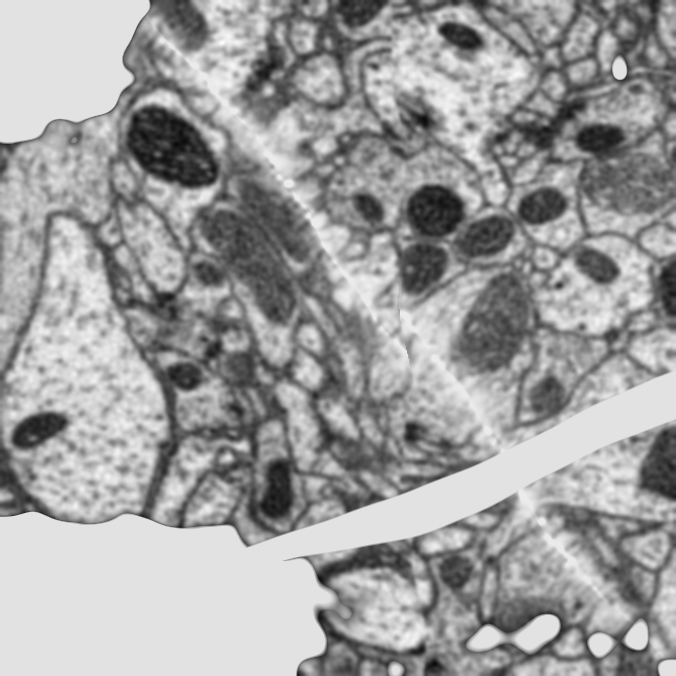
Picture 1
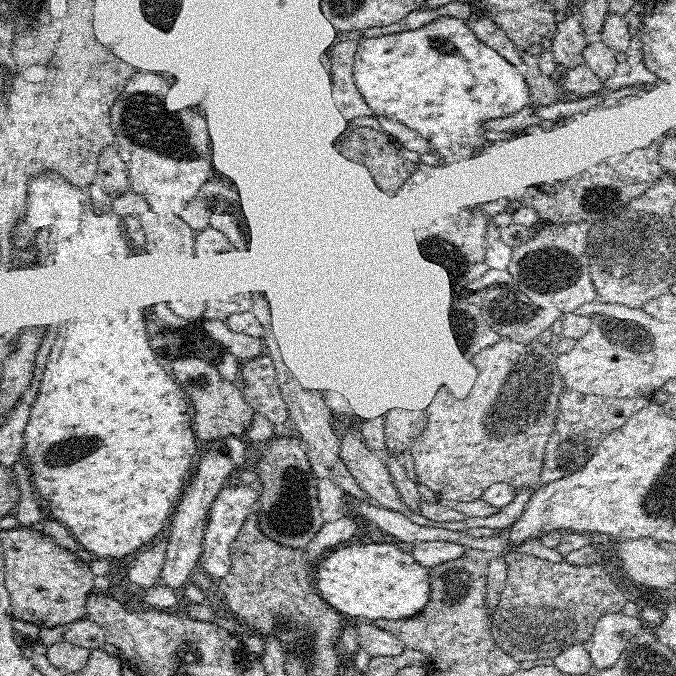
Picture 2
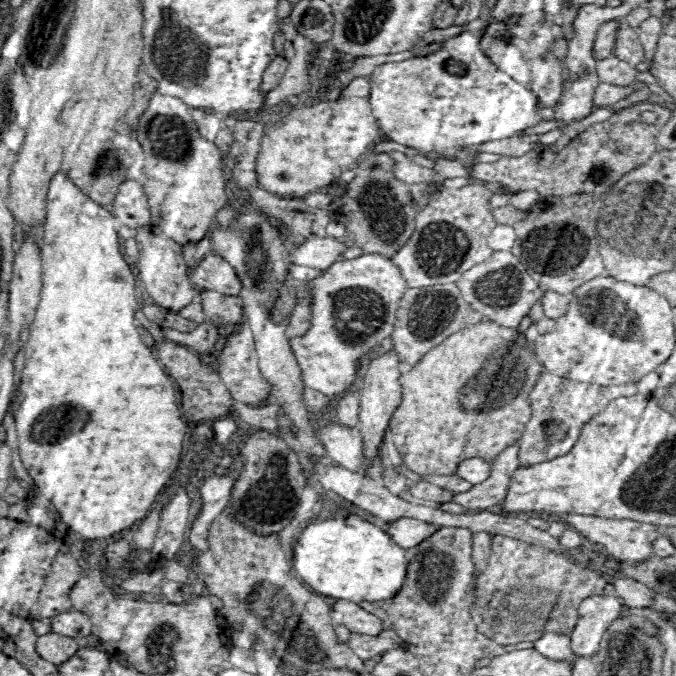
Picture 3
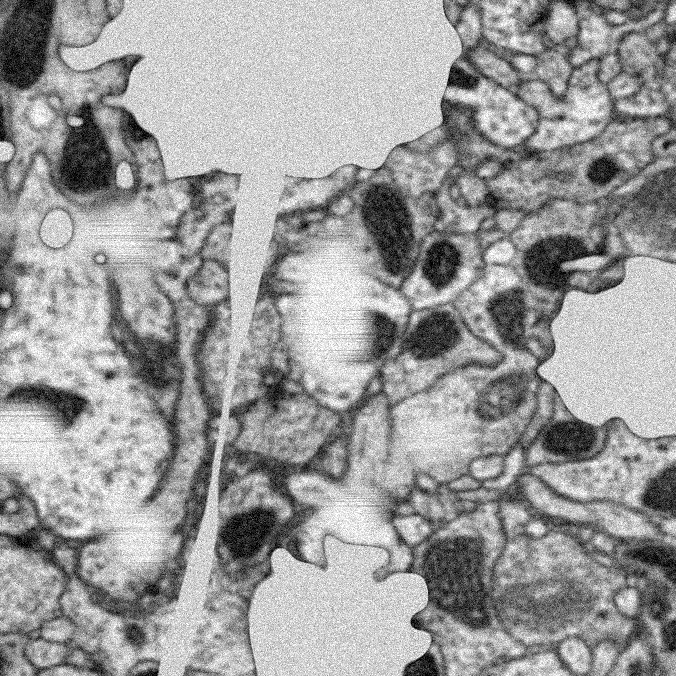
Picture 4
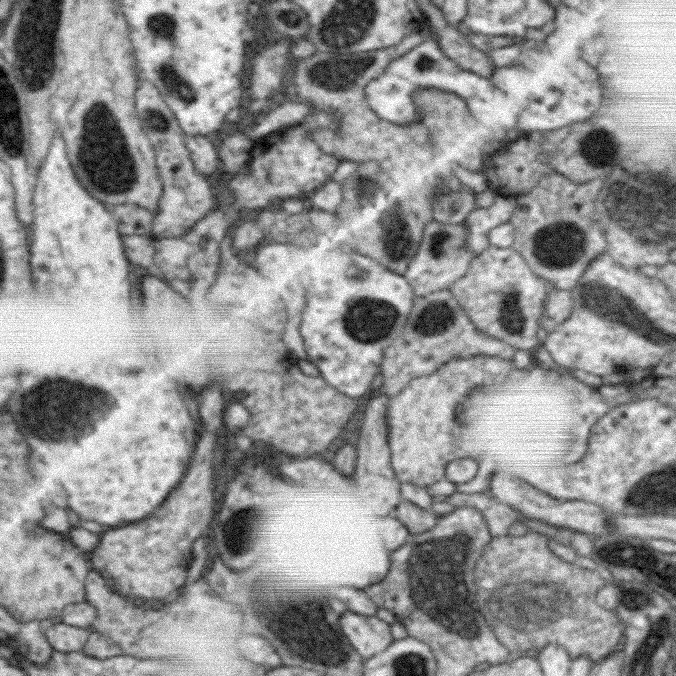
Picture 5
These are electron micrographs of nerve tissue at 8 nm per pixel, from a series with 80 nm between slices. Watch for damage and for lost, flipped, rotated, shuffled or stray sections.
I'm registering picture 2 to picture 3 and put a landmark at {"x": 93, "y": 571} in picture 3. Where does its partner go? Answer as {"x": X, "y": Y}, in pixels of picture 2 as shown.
{"x": 108, "y": 583}

